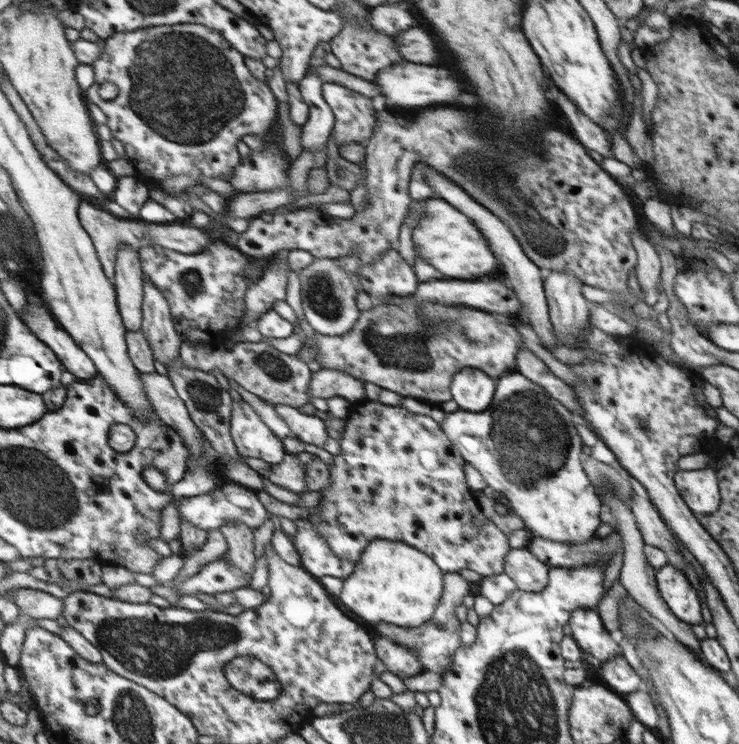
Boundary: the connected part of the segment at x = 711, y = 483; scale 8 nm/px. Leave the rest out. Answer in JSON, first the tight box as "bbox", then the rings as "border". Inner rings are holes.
{"bbox":[675,455,720,515],"border":[[[712,455],[712,459],[714,461],[710,461],[704,468],[677,472],[675,476],[676,485],[680,490],[681,496],[696,515],[712,515],[713,512],[718,511],[718,506],[720,506],[718,476],[717,469],[715,468],[717,457]]]}

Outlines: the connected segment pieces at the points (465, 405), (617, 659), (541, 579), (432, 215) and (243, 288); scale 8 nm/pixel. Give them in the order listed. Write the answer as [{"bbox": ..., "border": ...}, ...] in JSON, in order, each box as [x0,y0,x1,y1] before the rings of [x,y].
[{"bbox":[454,368,497,412],"border":[[[462,368],[458,376],[454,376],[454,402],[462,410],[482,412],[496,398],[497,384],[494,378],[476,368]]]},{"bbox":[600,656,644,696],"border":[[[615,656],[602,662],[600,672],[611,690],[623,696],[644,688],[643,679],[630,667],[624,656]]]},{"bbox":[505,548,549,592],"border":[[[511,548],[505,560],[505,573],[523,592],[541,592],[549,581],[547,564],[538,560],[527,548]]]},{"bbox":[412,196,500,281],"border":[[[438,196],[426,199],[423,201],[423,218],[420,217],[412,229],[415,253],[450,278],[474,281],[476,276],[488,276],[496,266],[500,266],[500,262],[488,250],[484,236],[470,220],[472,217],[464,216],[462,211],[458,212],[458,208],[447,200]]]},{"bbox":[140,239,254,344],"border":[[[216,239],[206,252],[196,255],[184,253],[161,247],[146,245],[140,250],[147,278],[161,289],[169,300],[173,316],[177,322],[177,330],[184,341],[194,344],[212,342],[211,335],[223,335],[227,330],[237,328],[242,319],[246,317],[247,294],[250,290],[249,278],[253,269],[254,258],[226,242]]]}]

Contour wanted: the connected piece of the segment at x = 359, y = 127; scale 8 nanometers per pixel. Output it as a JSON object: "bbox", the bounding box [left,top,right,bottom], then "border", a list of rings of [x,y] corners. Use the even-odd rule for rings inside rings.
{"bbox":[324,82,376,146],"border":[[[326,82],[324,96],[330,103],[335,123],[334,136],[339,146],[346,144],[367,145],[376,130],[376,108],[372,106],[372,99],[354,92],[345,86]]]}

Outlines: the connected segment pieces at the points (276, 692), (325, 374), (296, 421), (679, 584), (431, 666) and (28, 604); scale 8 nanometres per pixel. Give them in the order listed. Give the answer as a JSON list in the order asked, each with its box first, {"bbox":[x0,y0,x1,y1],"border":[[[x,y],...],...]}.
[{"bbox":[225,656,282,700],"border":[[[239,656],[226,666],[225,673],[239,691],[257,700],[274,700],[282,694],[277,672],[257,656]]]},{"bbox":[310,369,365,403],"border":[[[322,369],[312,378],[310,385],[311,402],[314,398],[329,399],[341,396],[353,403],[365,400],[364,381],[340,372],[340,370]]]},{"bbox":[266,402,330,448],"border":[[[266,402],[272,404],[278,412],[280,418],[288,422],[291,430],[308,446],[313,445],[323,448],[330,440],[330,432],[326,422],[318,416],[308,416],[299,408],[286,404],[275,404],[274,402]]]},{"bbox":[655,564,703,625],"border":[[[668,564],[659,568],[655,577],[661,596],[680,620],[689,625],[703,623],[697,592],[684,572]]]},{"bbox":[373,604,462,674],"border":[[[441,604],[434,618],[426,624],[421,624],[420,627],[400,627],[393,624],[378,623],[373,627],[373,631],[393,637],[393,640],[400,641],[401,644],[409,645],[409,648],[418,652],[418,657],[424,664],[425,670],[443,674],[451,666],[454,653],[462,645],[460,642],[460,625],[459,618],[454,614],[454,606]]]},{"bbox":[12,588,65,620],"border":[[[34,588],[16,589],[12,594],[15,604],[24,612],[34,618],[51,618],[58,620],[65,616],[64,599]]]}]

